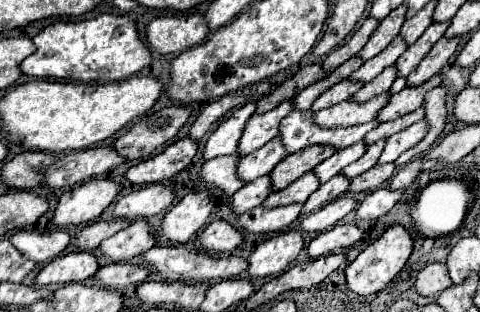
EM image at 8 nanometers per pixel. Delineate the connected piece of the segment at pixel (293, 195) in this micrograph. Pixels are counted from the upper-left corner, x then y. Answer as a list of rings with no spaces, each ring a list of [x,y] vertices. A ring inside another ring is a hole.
[[[307,172],[303,174],[301,178],[297,178],[295,182],[291,182],[287,188],[279,190],[279,192],[273,192],[265,202],[263,206],[287,206],[287,204],[293,204],[293,202],[307,202],[307,198],[321,186],[319,178],[315,176],[315,172]]]

